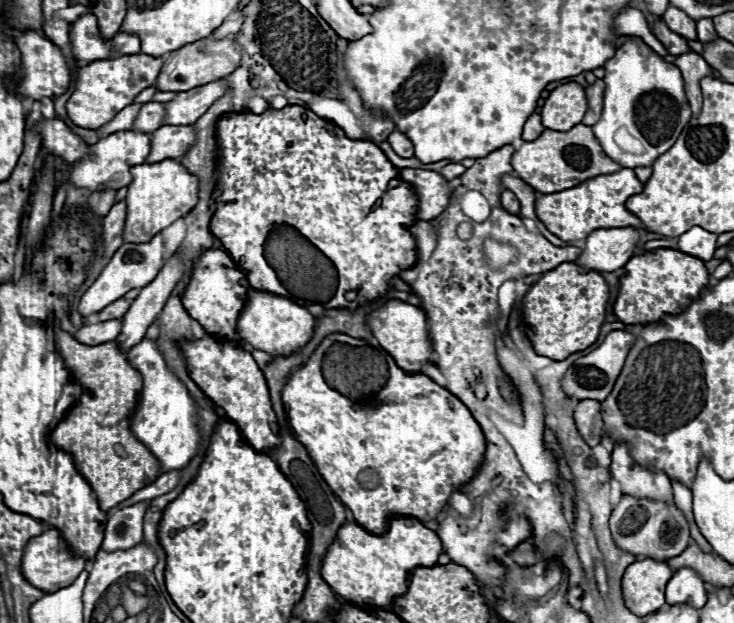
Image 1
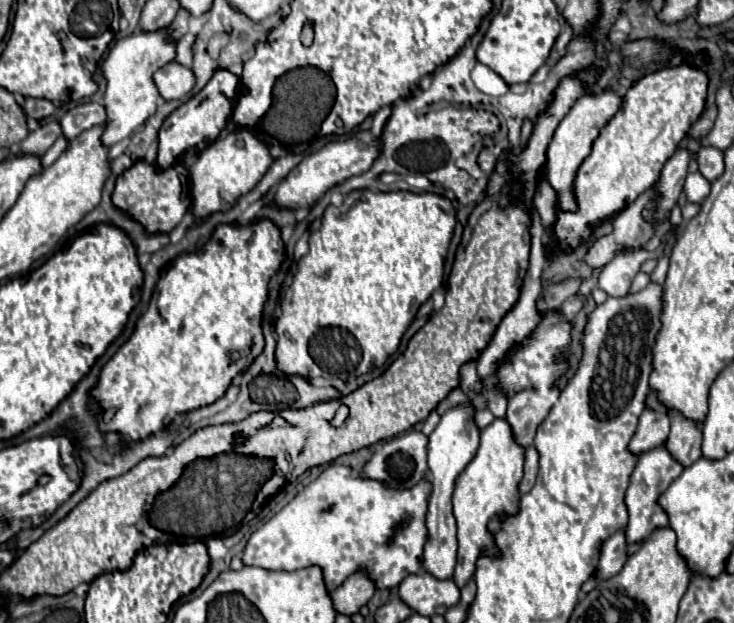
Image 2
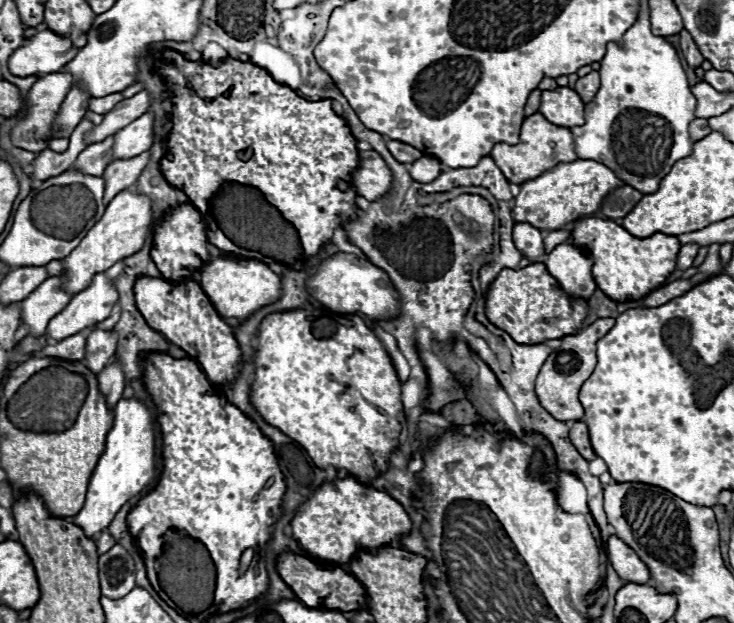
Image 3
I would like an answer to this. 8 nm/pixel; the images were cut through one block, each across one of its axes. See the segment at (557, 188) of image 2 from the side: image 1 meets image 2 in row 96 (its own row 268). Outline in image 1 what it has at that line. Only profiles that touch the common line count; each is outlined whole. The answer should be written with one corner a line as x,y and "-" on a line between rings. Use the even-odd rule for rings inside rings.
634,228
594,230
574,264
584,272
616,272
634,256
636,246
638,234

